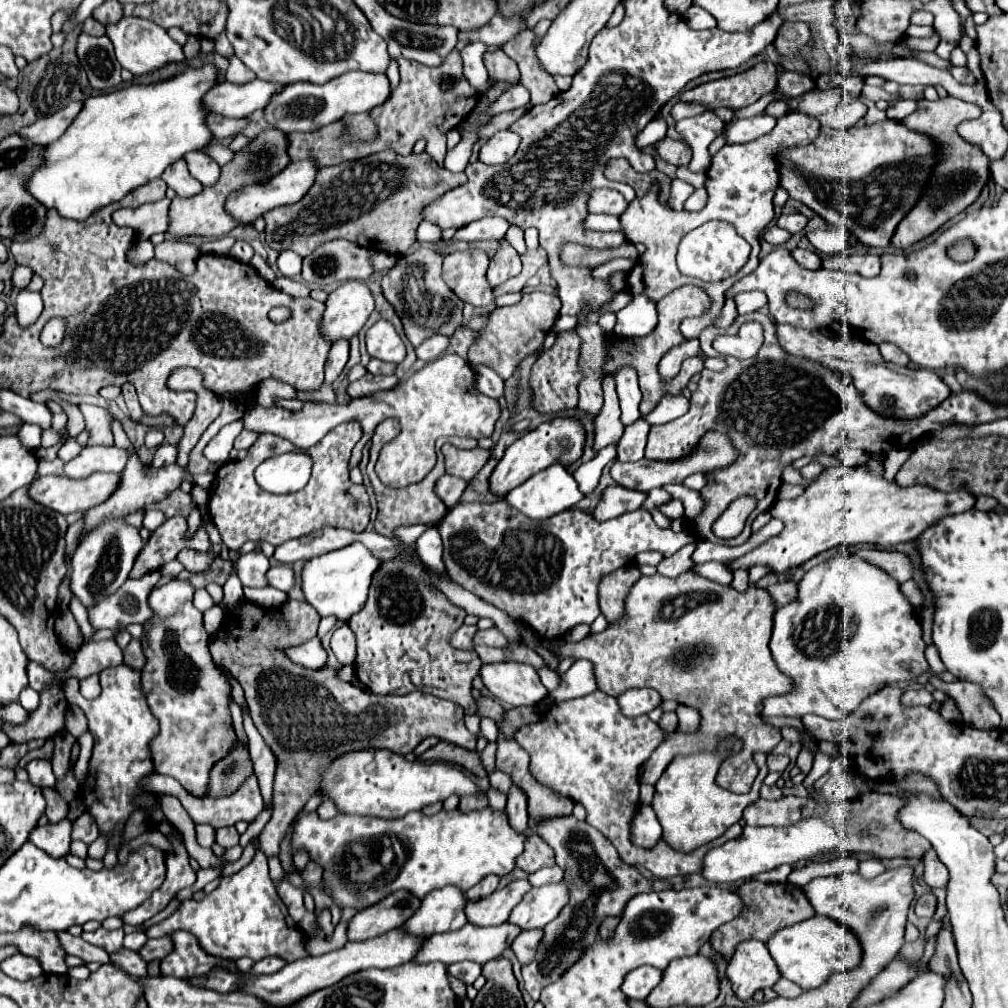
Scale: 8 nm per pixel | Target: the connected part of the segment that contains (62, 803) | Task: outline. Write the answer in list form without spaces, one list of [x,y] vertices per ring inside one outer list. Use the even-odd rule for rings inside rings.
[[[43,789],[43,795],[45,795],[45,801],[47,801],[47,809],[45,809],[45,815],[49,817],[49,821],[61,821],[67,817],[67,811],[69,811],[69,805],[63,797],[59,797],[59,793],[55,789]]]

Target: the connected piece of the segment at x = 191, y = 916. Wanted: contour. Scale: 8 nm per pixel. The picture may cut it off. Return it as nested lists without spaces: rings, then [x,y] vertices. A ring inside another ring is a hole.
[[[257,849],[257,855],[247,867],[229,877],[221,877],[219,887],[201,901],[183,901],[171,917],[151,925],[145,933],[147,937],[163,937],[183,929],[193,933],[207,953],[223,959],[251,957],[253,961],[259,961],[267,955],[279,955],[291,963],[307,957],[303,949],[303,931],[291,919],[285,903],[273,889],[275,887],[267,871],[267,857],[263,857],[261,849]]]

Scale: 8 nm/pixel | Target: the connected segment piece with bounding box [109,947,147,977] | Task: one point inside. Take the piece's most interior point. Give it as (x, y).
(129, 960)

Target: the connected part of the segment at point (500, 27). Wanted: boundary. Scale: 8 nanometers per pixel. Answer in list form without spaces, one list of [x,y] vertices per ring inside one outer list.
[[[495,15],[489,23],[485,23],[479,29],[459,31],[459,41],[465,41],[465,43],[481,41],[485,45],[503,45],[519,31],[523,31],[523,19],[525,17],[519,17],[519,21],[503,21],[503,17]]]

